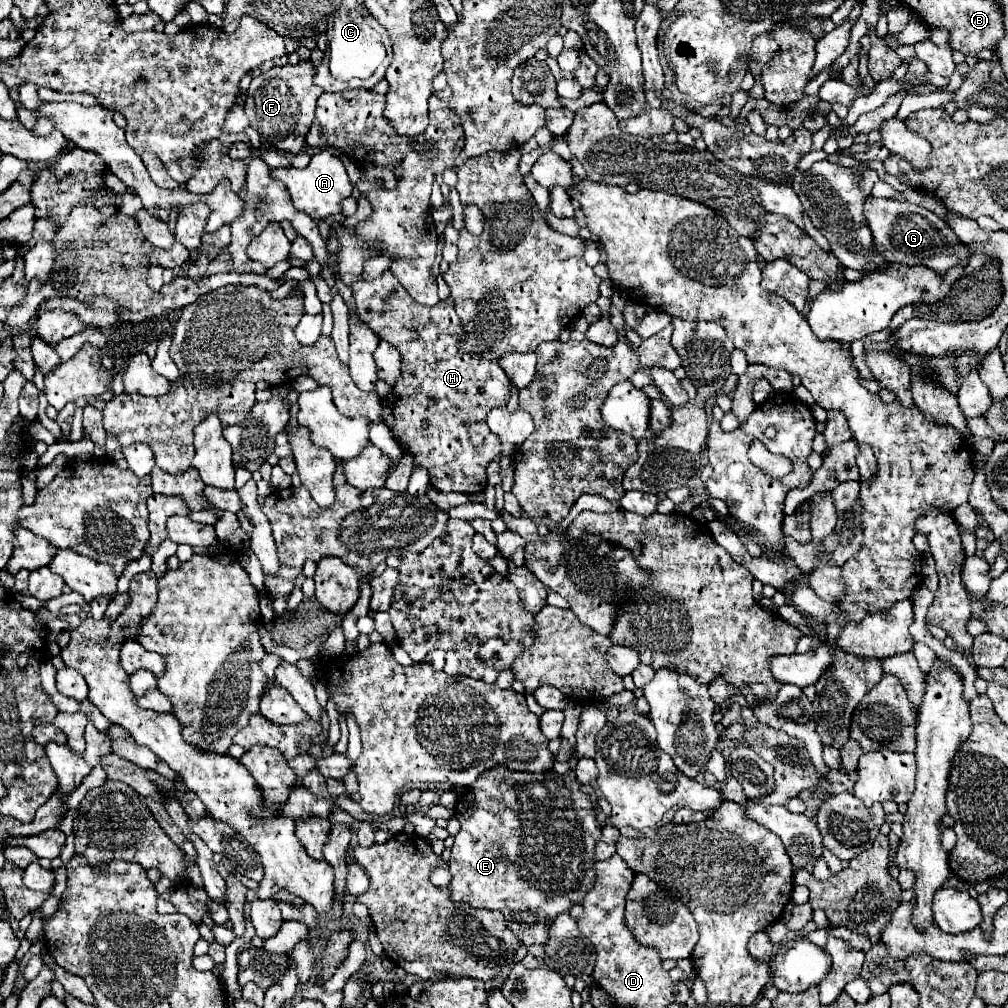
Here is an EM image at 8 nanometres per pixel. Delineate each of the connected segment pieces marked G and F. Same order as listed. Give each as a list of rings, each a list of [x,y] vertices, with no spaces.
[[[872,198],[864,204],[864,216],[874,236],[874,252],[884,260],[902,264],[926,264],[936,272],[944,272],[960,260],[966,260],[966,244],[956,240],[954,232],[934,212],[922,206],[894,198]]]
[[[300,60],[296,66],[272,66],[268,72],[252,78],[244,108],[250,118],[250,126],[260,132],[264,148],[280,150],[286,156],[298,154],[304,148],[308,128],[314,120],[316,100],[324,92],[312,82],[314,74],[316,66],[310,60]]]

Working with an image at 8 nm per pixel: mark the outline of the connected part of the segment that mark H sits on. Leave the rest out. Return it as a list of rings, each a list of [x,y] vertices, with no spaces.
[[[384,272],[382,276],[378,276],[374,282],[364,282],[364,280],[358,280],[352,284],[352,292],[354,292],[354,298],[356,298],[356,308],[358,308],[358,316],[360,320],[364,320],[372,330],[374,334],[378,334],[382,340],[390,342],[392,346],[398,348],[400,356],[402,356],[402,376],[398,378],[396,386],[392,388],[392,394],[386,396],[386,400],[382,400],[384,404],[384,416],[386,416],[386,426],[392,430],[392,436],[400,442],[402,448],[406,448],[410,454],[414,454],[416,458],[416,466],[424,466],[428,472],[430,472],[430,486],[434,486],[436,490],[440,492],[462,492],[462,494],[476,494],[476,492],[482,492],[486,488],[486,464],[498,456],[498,438],[490,432],[490,428],[486,426],[486,414],[496,408],[496,406],[506,406],[508,404],[508,398],[510,398],[510,382],[506,380],[506,374],[502,372],[502,368],[498,366],[498,362],[490,362],[490,360],[478,360],[478,356],[470,356],[470,354],[462,354],[458,350],[458,344],[462,342],[462,326],[458,322],[458,316],[454,312],[454,304],[452,300],[442,300],[438,302],[436,306],[424,306],[424,304],[418,304],[414,302],[408,292],[398,284],[398,280],[392,276],[392,272]]]

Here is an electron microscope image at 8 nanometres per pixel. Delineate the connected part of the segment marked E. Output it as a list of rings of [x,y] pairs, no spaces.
[[[496,766],[480,774],[459,799],[454,812],[460,822],[460,832],[454,836],[452,856],[448,860],[452,882],[452,900],[466,902],[472,908],[500,910],[506,926],[524,944],[546,944],[546,928],[554,916],[568,912],[572,904],[580,904],[582,896],[594,884],[594,844],[600,836],[590,798],[580,790],[574,772],[564,776],[556,772],[530,774],[510,772],[506,766]]]

